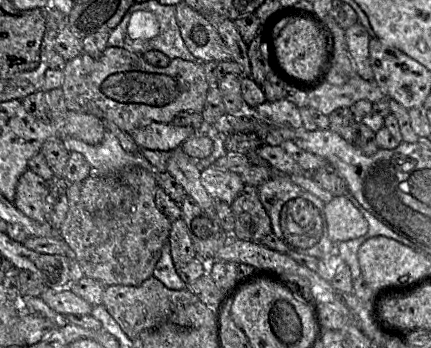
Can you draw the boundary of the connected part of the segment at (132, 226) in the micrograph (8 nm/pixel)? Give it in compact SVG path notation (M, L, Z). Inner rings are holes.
M134 166L123 169L115 176L123 185L122 202L96 213L84 209L80 198L81 183L71 184L66 193L69 209L59 235L73 251L86 277L104 286L138 286L153 276L172 221L155 204L158 188L155 171Z

